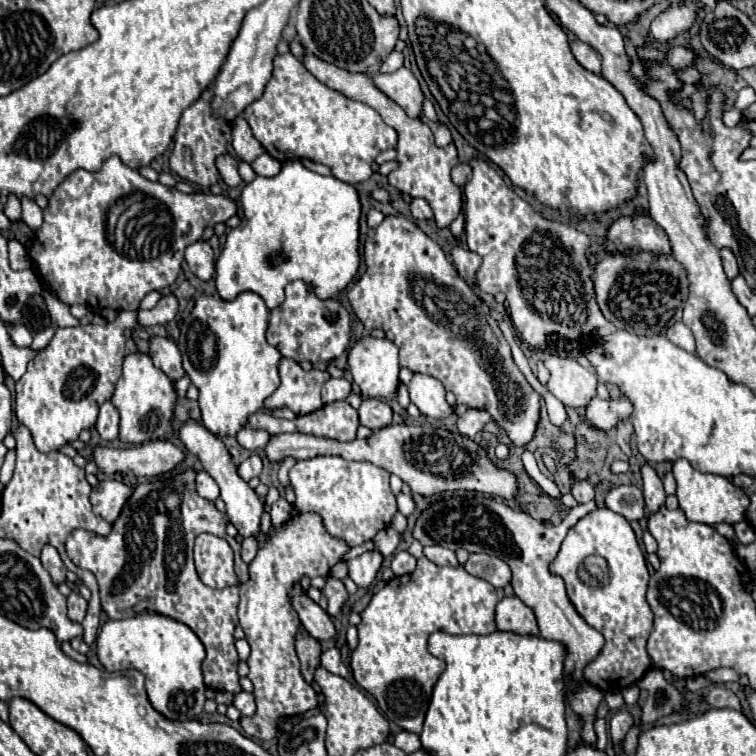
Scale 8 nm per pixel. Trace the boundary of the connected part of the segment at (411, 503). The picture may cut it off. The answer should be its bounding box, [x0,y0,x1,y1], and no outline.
[397,494,415,516]

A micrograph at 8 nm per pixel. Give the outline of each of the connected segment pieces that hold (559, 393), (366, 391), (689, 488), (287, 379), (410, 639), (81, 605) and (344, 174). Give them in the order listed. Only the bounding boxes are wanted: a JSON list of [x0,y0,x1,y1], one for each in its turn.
[[543,354,597,408],[347,336,399,398],[673,460,749,524],[265,358,331,416],[351,556,497,734],[67,592,87,622],[243,52,397,184]]

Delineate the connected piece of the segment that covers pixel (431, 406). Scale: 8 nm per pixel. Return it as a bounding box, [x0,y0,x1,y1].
[409,374,453,418]

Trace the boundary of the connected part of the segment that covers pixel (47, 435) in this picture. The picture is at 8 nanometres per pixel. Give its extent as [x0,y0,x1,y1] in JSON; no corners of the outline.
[15,311,137,452]

